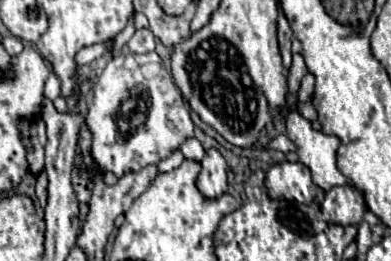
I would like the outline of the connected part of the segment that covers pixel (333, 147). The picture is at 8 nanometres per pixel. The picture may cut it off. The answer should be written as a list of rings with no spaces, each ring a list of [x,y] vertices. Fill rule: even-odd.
[[[295,109],[287,113],[285,119],[287,137],[297,145],[297,155],[303,165],[307,165],[313,173],[313,181],[329,191],[335,185],[347,185],[349,181],[337,169],[335,155],[339,147],[339,139],[333,135],[325,135],[321,131],[313,131],[311,123],[301,117]]]

